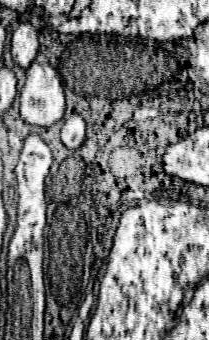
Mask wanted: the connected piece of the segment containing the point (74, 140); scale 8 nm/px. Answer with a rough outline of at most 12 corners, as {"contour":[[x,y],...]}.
{"contour":[[79,114],[65,120],[61,142],[77,150],[85,142],[85,120]]}

